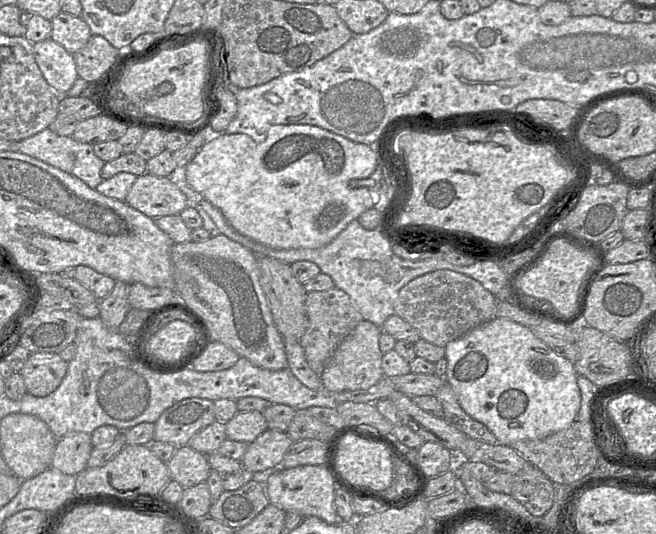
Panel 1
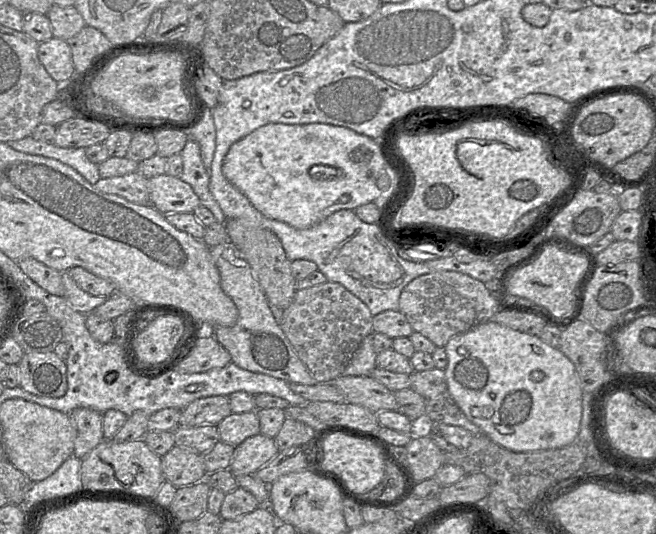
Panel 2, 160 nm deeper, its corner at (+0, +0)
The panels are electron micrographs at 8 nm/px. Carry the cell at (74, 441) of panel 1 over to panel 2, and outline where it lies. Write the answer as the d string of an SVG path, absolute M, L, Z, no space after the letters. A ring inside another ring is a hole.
M75 408L68 415L77 430L73 455L82 459L103 440L102 413L90 408Z

